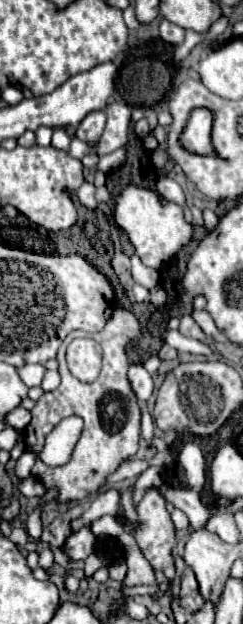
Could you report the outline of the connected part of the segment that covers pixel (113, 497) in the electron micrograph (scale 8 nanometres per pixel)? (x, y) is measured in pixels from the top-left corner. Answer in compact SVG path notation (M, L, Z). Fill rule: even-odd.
M107 489L95 497L91 507L83 515L79 515L77 519L71 521L69 529L71 529L71 533L77 533L79 529L91 525L95 519L99 519L103 515L117 515L119 509L121 509L121 493L117 489Z

